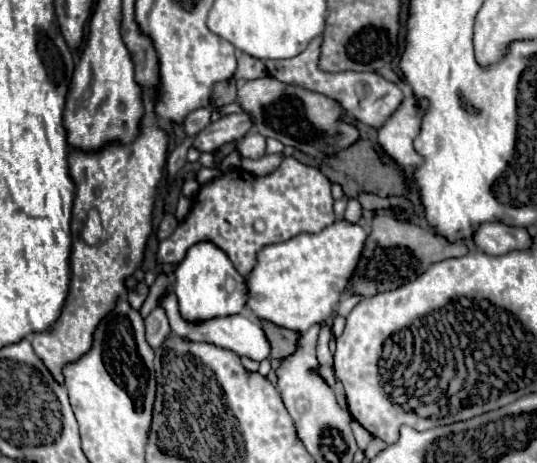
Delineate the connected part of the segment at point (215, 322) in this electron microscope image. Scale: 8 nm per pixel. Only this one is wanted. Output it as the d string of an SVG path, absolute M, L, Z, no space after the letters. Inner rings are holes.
M173 291L165 293L159 297L159 307L165 309L167 317L169 317L169 325L171 325L171 331L179 337L187 337L191 341L209 341L217 347L223 347L223 349L229 349L229 351L235 351L237 355L245 355L249 359L255 359L255 361L263 361L265 357L269 357L269 343L265 339L265 333L259 325L257 319L253 319L249 313L237 313L237 315L229 315L229 317L213 317L213 319L207 319L207 321L195 321L195 323L189 323L181 317L179 313L179 305L177 305L177 297Z

